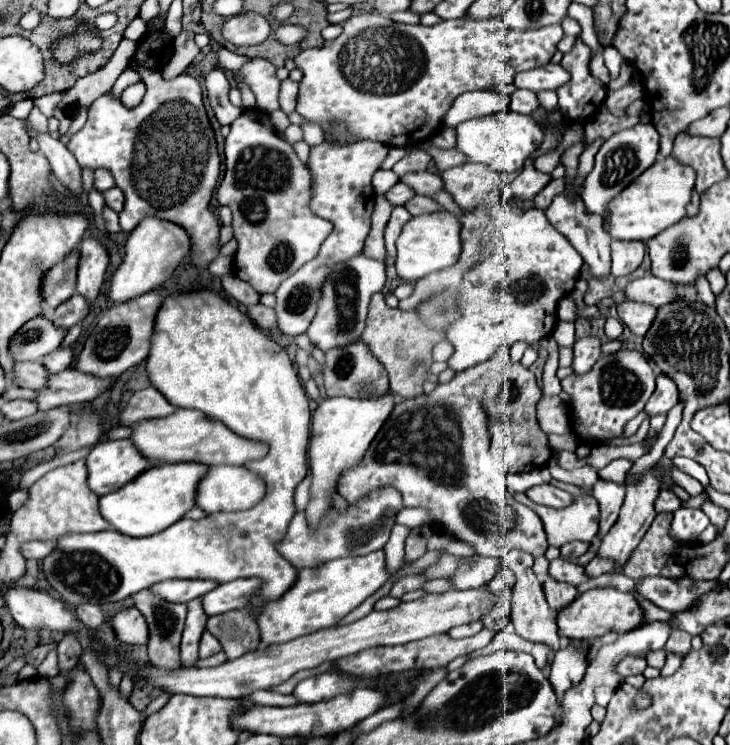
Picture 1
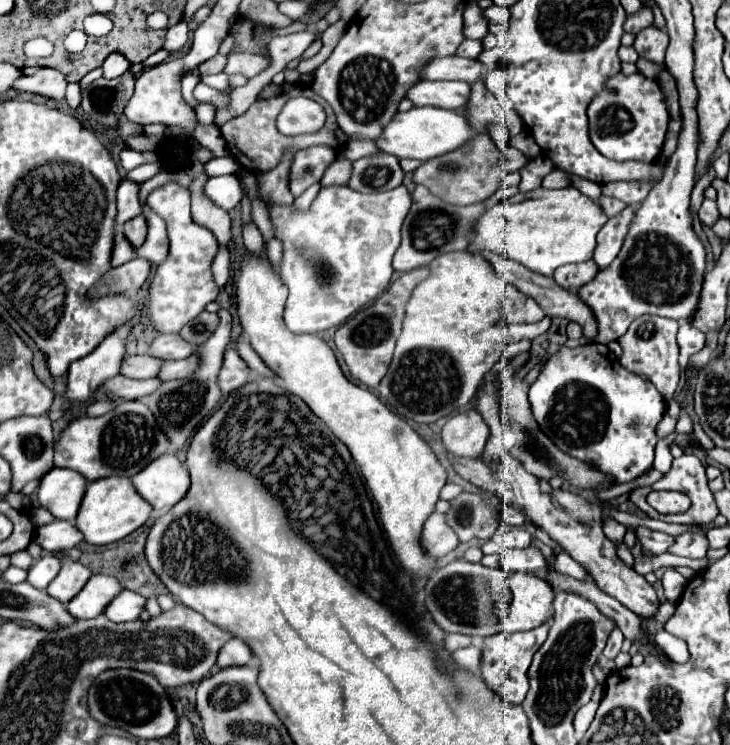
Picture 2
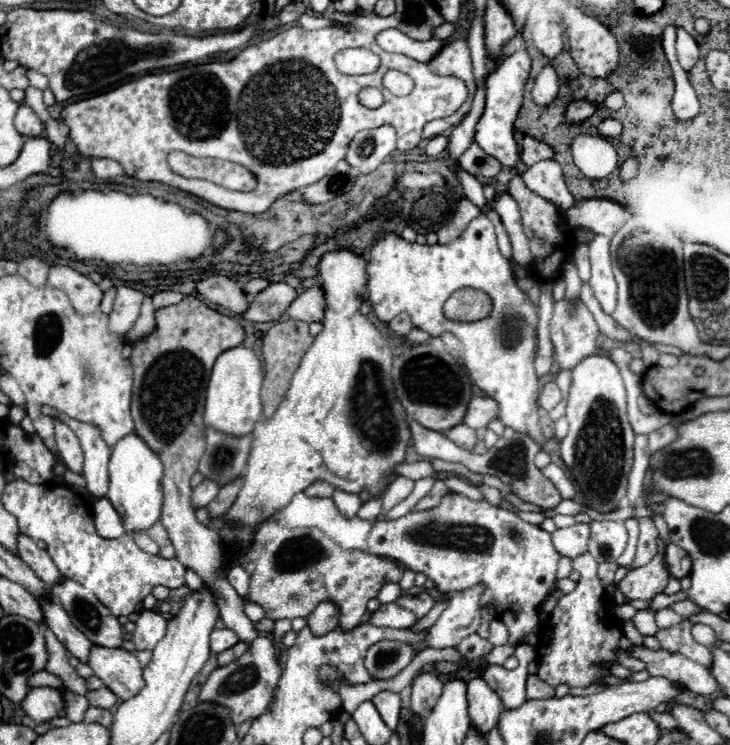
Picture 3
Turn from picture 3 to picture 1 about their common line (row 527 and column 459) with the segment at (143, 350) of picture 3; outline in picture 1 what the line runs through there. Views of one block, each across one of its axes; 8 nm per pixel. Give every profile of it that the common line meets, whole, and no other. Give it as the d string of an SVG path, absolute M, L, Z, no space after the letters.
M458 164L444 170L442 174L444 188L454 196L462 210L474 208L484 194L502 186L502 176L486 168L484 164Z

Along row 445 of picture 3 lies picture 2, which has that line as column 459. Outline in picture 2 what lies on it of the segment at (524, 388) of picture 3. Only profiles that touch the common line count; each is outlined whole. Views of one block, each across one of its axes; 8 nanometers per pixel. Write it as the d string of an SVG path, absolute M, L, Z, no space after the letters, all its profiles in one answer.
M436 512L434 516L430 516L424 524L422 530L422 546L434 554L436 558L448 554L450 550L454 550L460 544L458 536L454 536L454 532L450 530L450 526L446 524L446 516Z

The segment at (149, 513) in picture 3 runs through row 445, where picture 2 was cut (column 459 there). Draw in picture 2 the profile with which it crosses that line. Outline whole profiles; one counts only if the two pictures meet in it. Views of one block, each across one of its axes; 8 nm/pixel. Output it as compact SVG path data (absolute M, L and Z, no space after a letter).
M414 106L408 112L398 112L394 120L390 120L390 124L382 130L382 136L374 142L378 150L392 154L396 158L416 158L426 161L460 148L470 138L472 138L472 128L468 126L468 120L456 114L454 110L444 110L434 106L422 106L422 108Z

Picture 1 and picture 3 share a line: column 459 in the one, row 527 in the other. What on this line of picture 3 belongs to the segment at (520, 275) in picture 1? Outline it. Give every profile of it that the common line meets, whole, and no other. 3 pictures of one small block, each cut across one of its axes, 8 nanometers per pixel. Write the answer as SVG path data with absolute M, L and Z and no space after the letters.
M302 492L296 494L296 496L292 498L292 502L290 502L286 508L282 508L278 514L274 514L272 518L278 518L278 520L286 522L288 528L314 528L314 526L318 526L326 536L334 538L338 544L342 544L342 546L352 546L352 548L362 548L362 546L366 544L368 532L370 532L370 528L372 528L370 522L360 520L358 516L346 520L346 518L338 512L338 508L336 508L336 504L334 504L332 498L328 498L328 500L316 500L316 498L308 498L308 496L302 494Z

